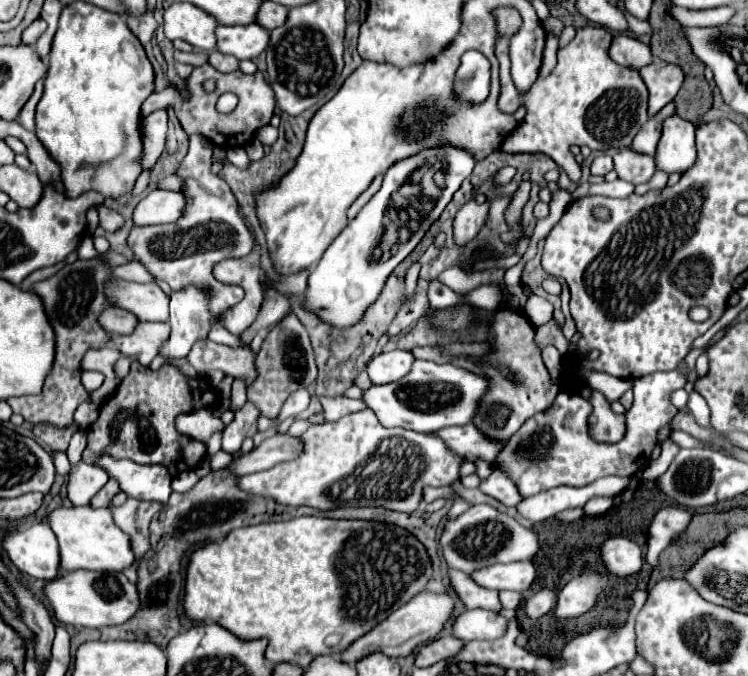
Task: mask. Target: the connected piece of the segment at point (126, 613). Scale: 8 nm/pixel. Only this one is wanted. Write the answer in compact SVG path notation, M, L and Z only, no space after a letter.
M74 570L62 578L56 578L46 584L46 598L54 610L54 616L60 624L82 626L82 628L106 628L118 626L130 620L140 610L140 596L136 594L136 584L132 584L122 572L92 572L92 570Z

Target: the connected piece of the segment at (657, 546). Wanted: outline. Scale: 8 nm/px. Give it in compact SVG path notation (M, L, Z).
M668 506L658 510L658 514L652 518L652 524L648 528L648 552L646 552L646 562L650 566L656 566L660 552L664 552L678 534L686 532L690 526L692 514L684 508L674 508Z

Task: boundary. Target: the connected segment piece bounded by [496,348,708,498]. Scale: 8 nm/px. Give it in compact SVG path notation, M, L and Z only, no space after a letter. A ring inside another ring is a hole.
M694 348L686 356L686 372L678 368L669 372L655 372L634 380L634 401L626 416L626 434L616 444L600 444L588 434L588 418L592 414L592 404L576 394L560 392L556 402L542 414L526 420L524 428L520 428L500 452L496 466L508 470L510 478L516 482L520 494L524 498L534 496L538 492L550 490L554 486L586 486L604 476L634 476L638 474L658 442L660 428L668 426L676 416L676 408L670 404L670 392L686 386L690 372L694 370L694 362L698 352L706 352L708 348ZM652 396L659 396L659 405L651 401Z

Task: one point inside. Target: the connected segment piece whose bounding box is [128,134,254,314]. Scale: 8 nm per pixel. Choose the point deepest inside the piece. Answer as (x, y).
(212, 228)

